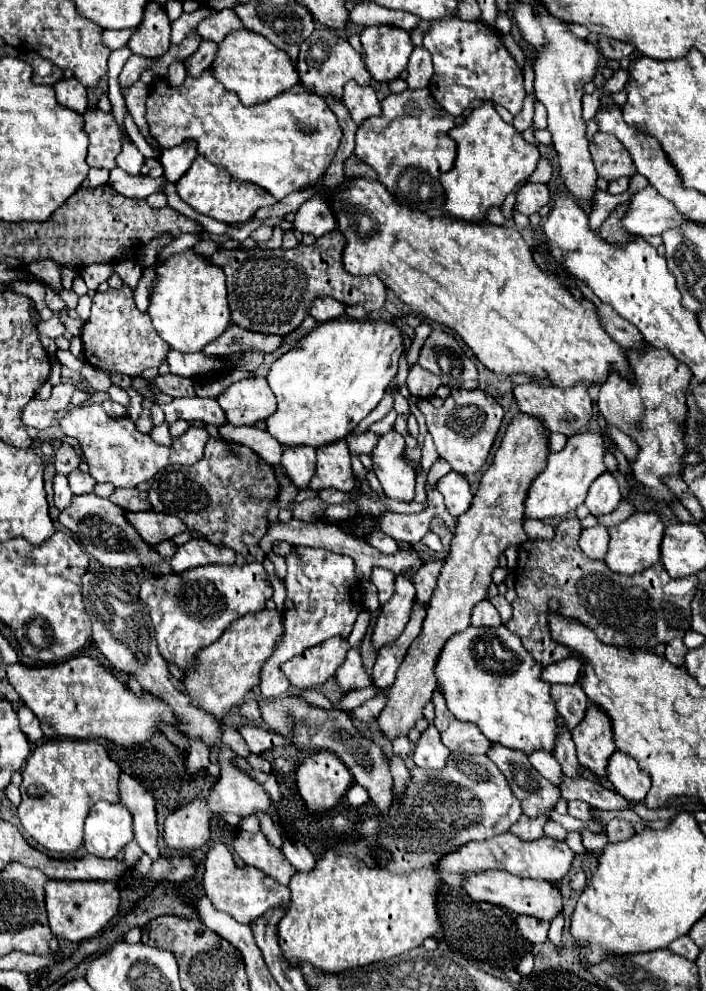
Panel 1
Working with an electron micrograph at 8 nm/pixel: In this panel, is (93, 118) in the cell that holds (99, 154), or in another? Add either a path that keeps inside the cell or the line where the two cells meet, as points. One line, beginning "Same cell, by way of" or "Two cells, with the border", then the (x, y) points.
Same cell, by way of (100, 153), (105, 138)

